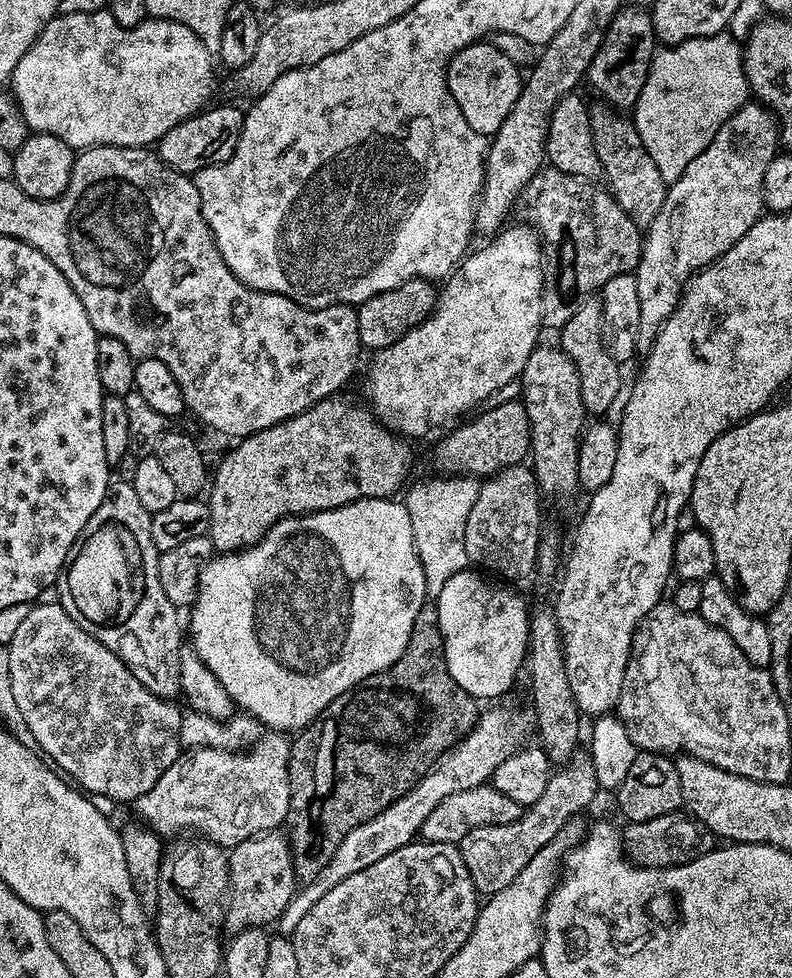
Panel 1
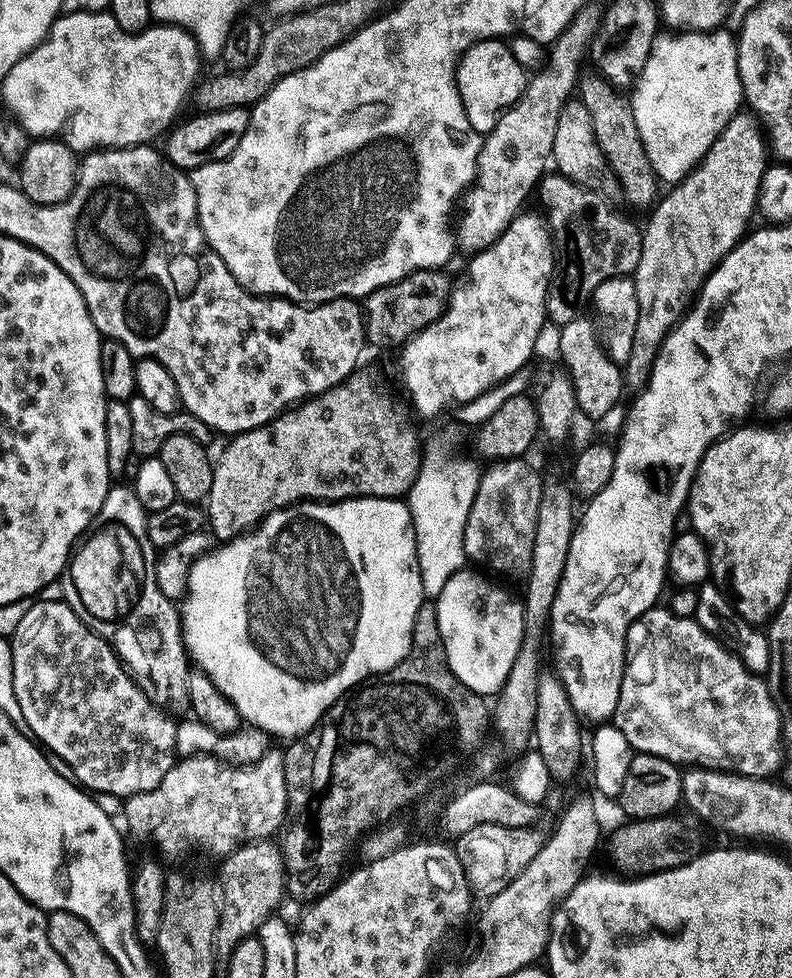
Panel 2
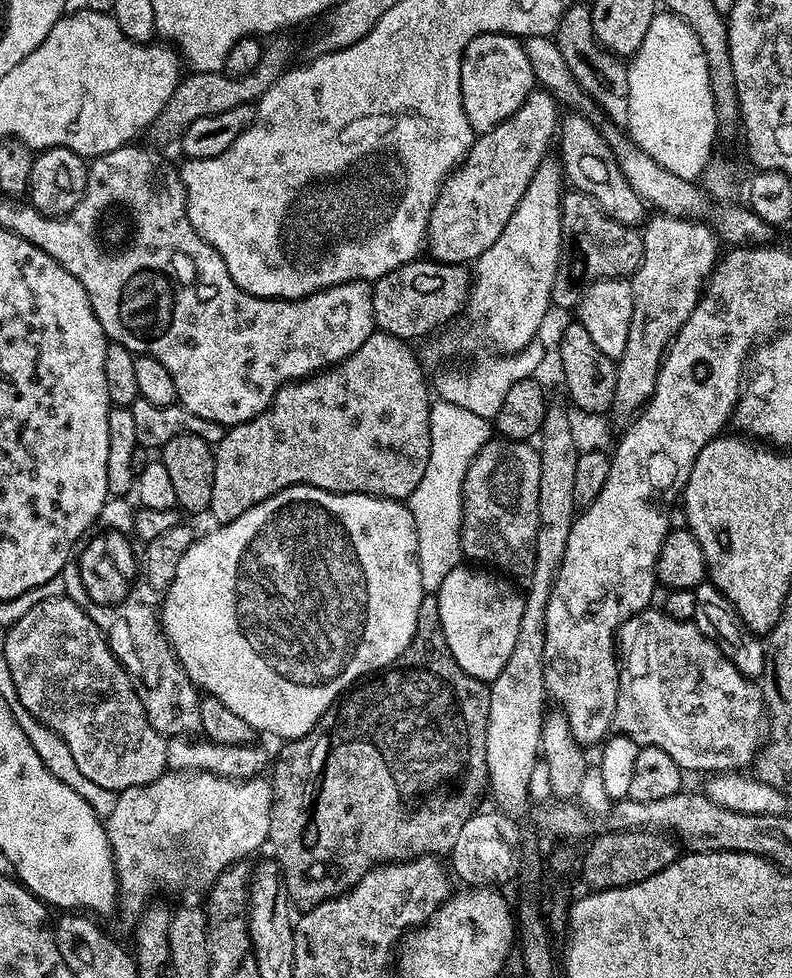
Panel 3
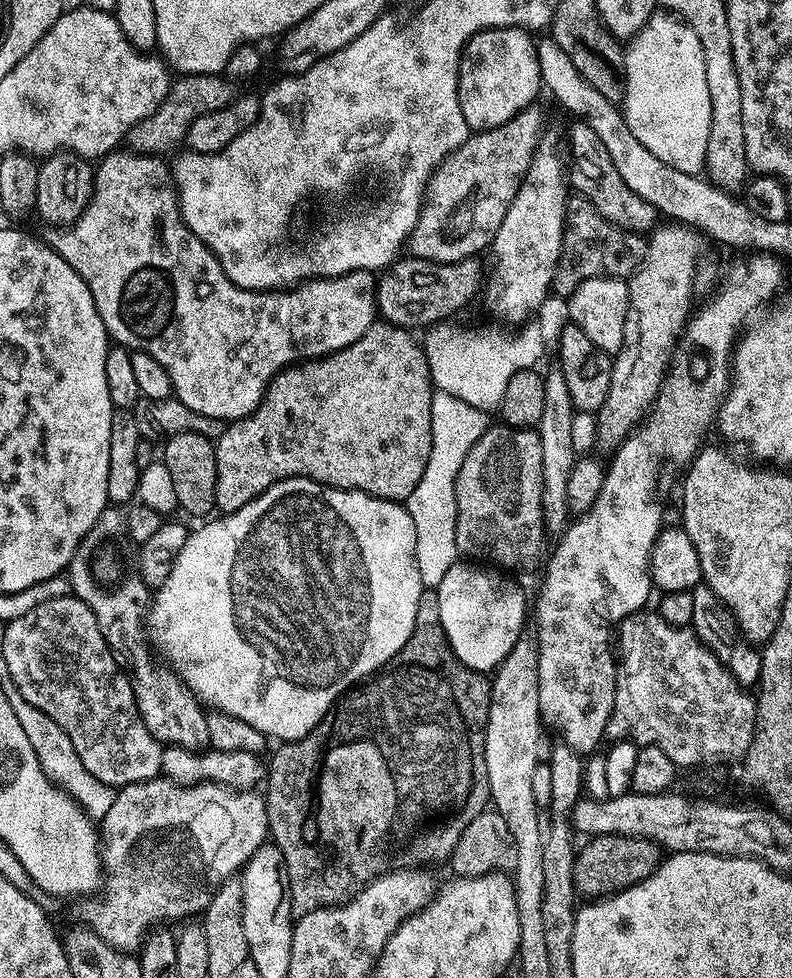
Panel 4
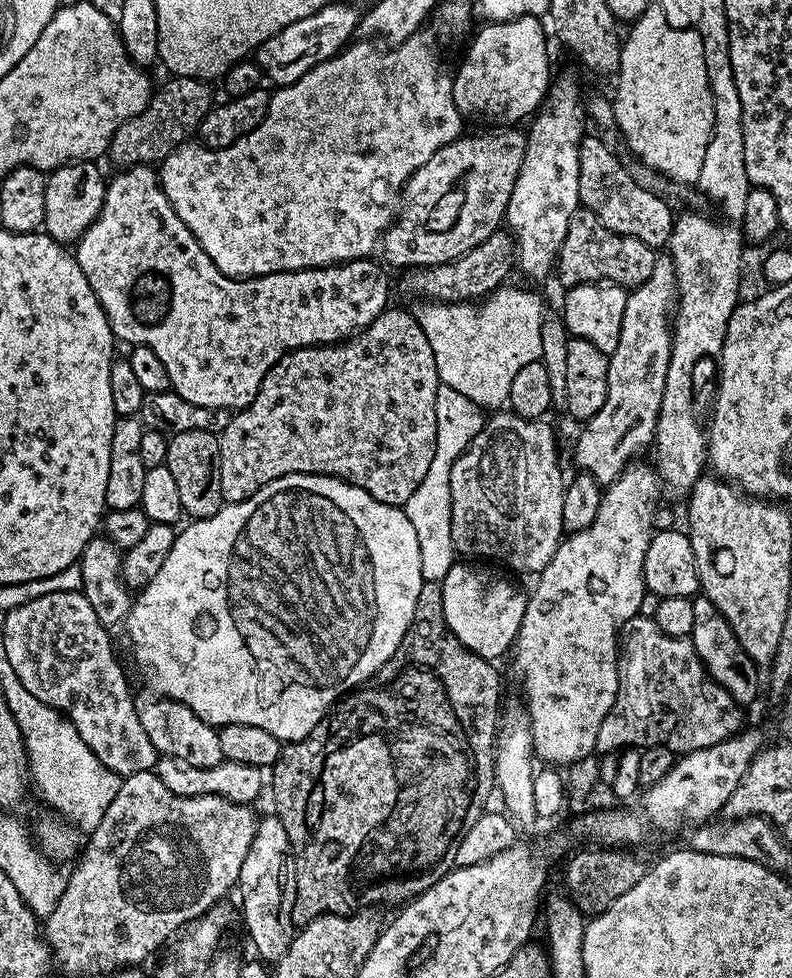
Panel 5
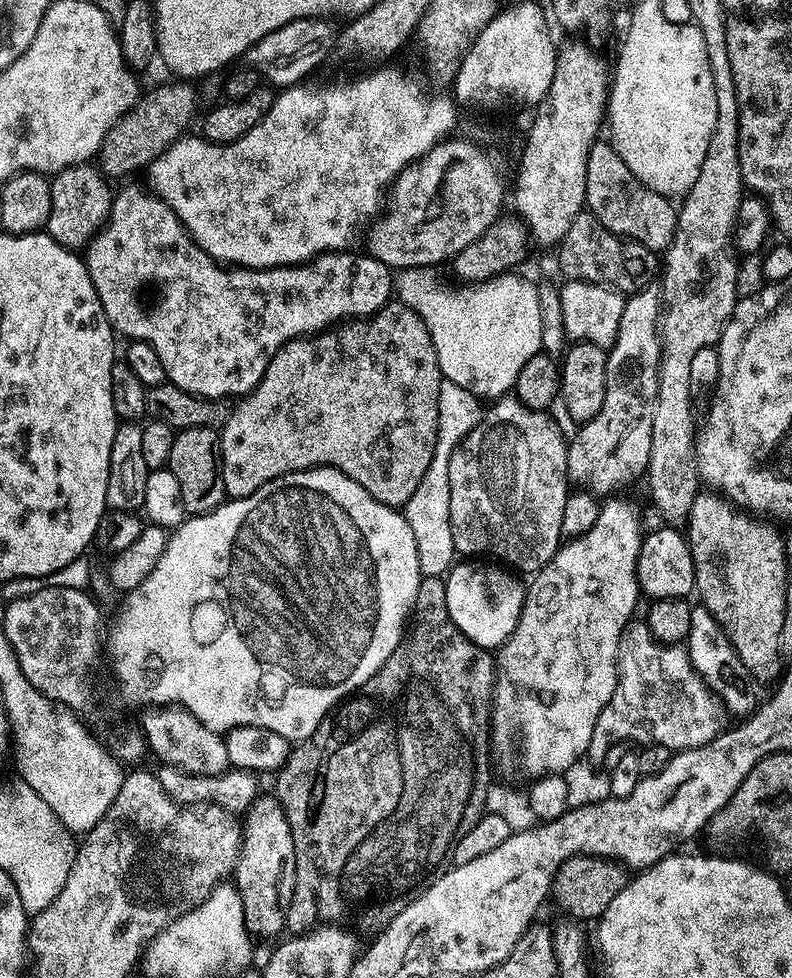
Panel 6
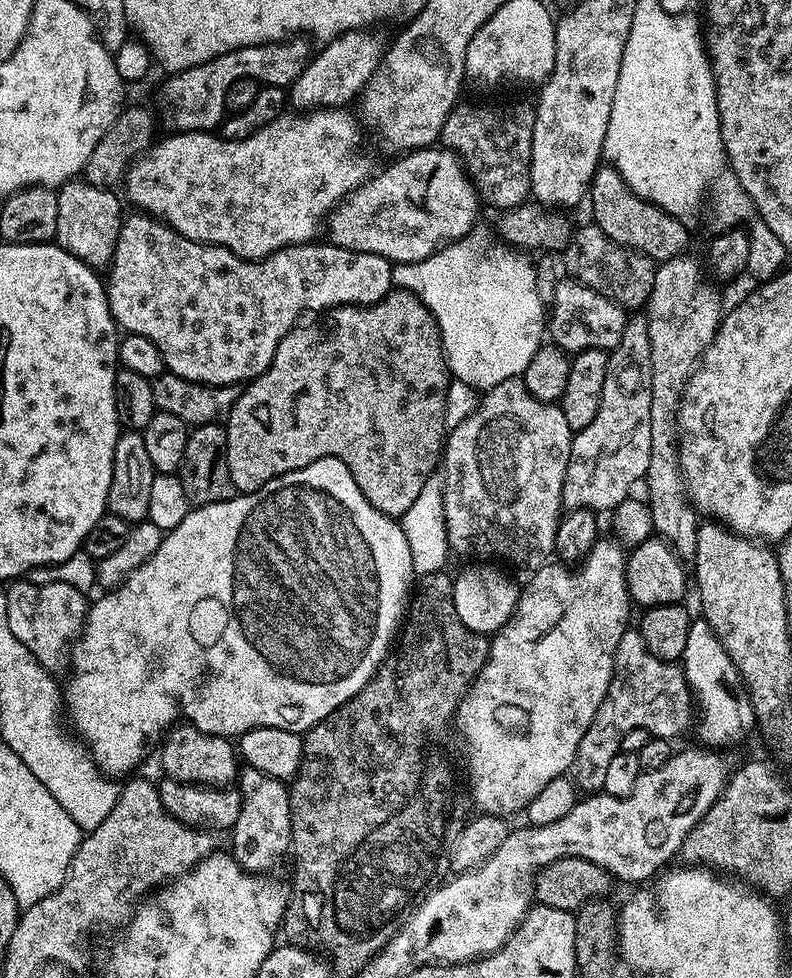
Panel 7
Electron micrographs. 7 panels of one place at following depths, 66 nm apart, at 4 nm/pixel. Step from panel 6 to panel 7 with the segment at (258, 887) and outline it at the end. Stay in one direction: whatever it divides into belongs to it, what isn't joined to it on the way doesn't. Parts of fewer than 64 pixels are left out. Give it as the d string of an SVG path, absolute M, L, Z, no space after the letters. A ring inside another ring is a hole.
M244 766L238 772L238 791L242 810L238 810L238 822L230 829L231 855L241 868L251 874L268 874L283 856L289 855L292 846L292 823L290 822L289 785L283 780L262 774L262 770Z

